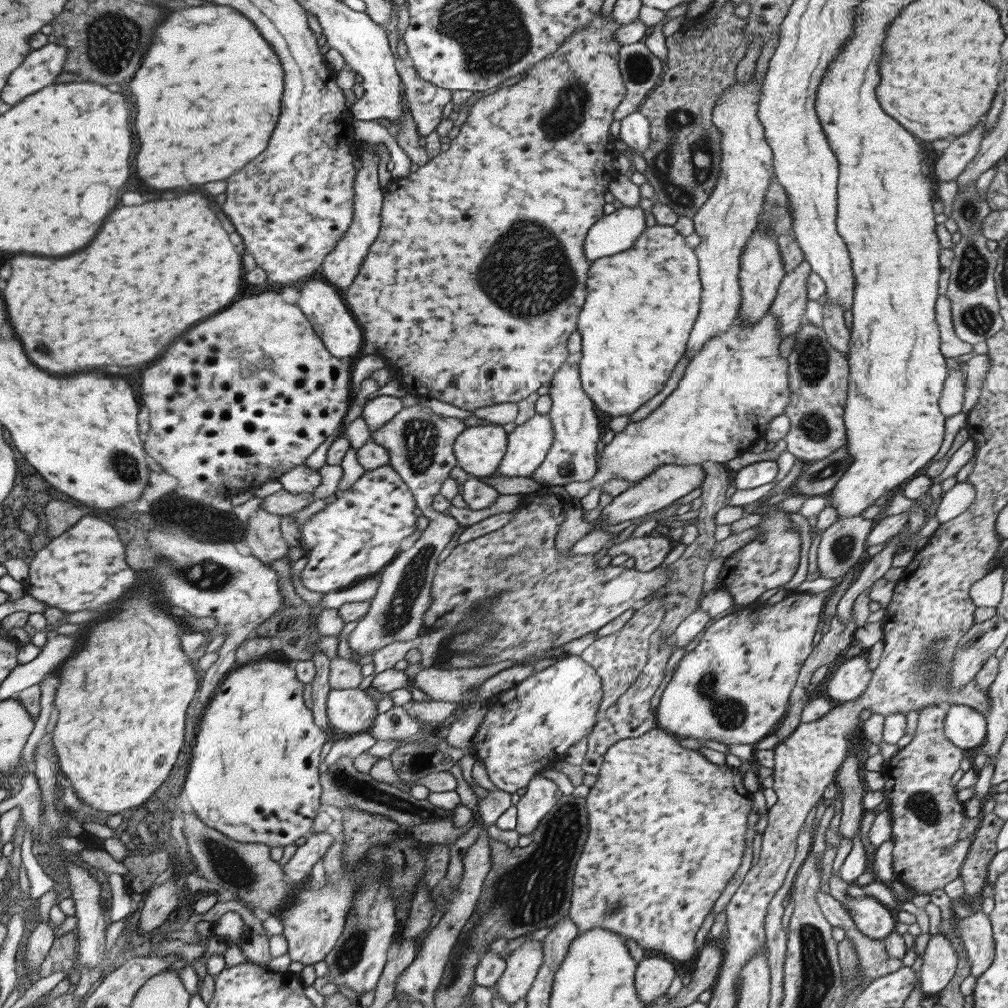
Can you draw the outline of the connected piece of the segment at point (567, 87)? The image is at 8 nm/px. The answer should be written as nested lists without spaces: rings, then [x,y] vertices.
[[[600,10],[600,13],[598,13],[598,15],[597,15],[597,17],[596,17],[596,18],[595,18],[595,19],[594,19],[594,20],[591,20],[591,23],[590,23],[590,24],[587,24],[587,26],[583,26],[583,28],[577,28],[577,31],[576,31],[576,32],[575,32],[575,33],[574,33],[574,34],[573,34],[573,35],[572,35],[572,36],[569,36],[569,37],[568,37],[568,38],[567,38],[567,39],[566,39],[566,40],[565,40],[565,41],[564,41],[564,42],[563,42],[563,43],[562,43],[562,44],[561,44],[561,45],[560,45],[560,48],[557,48],[557,49],[556,49],[556,50],[555,50],[555,51],[554,51],[554,52],[553,52],[553,53],[552,53],[552,54],[549,54],[549,55],[548,55],[548,56],[547,56],[547,58],[545,58],[545,59],[544,59],[544,60],[541,60],[541,61],[540,61],[540,62],[538,62],[538,63],[536,63],[536,64],[535,64],[535,65],[534,65],[534,66],[533,66],[533,67],[532,67],[532,68],[529,68],[529,69],[528,69],[528,70],[527,70],[527,72],[526,72],[526,73],[527,73],[527,75],[526,75],[526,77],[524,77],[524,79],[522,79],[522,80],[521,80],[521,81],[519,81],[519,82],[518,82],[518,83],[515,83],[515,84],[514,84],[514,85],[511,85],[511,86],[508,86],[508,87],[504,87],[504,88],[501,88],[501,89],[498,89],[498,91],[495,91],[495,92],[494,92],[494,93],[491,93],[491,94],[488,94],[488,95],[479,95],[479,96],[476,96],[476,97],[475,97],[475,98],[474,98],[474,100],[473,100],[473,101],[472,101],[472,102],[471,102],[471,112],[470,112],[470,114],[469,114],[469,117],[468,117],[468,118],[467,118],[467,119],[466,119],[466,121],[465,121],[465,123],[464,123],[464,124],[463,124],[463,125],[462,125],[462,126],[461,126],[461,127],[460,127],[460,132],[459,132],[459,134],[458,134],[458,135],[457,135],[457,136],[456,136],[456,138],[454,138],[454,139],[453,139],[453,140],[452,140],[452,142],[450,142],[450,148],[448,148],[448,152],[442,152],[442,154],[438,154],[438,156],[435,156],[435,157],[431,157],[431,159],[430,159],[430,160],[429,160],[429,161],[428,161],[428,162],[427,162],[427,163],[426,163],[426,164],[424,164],[424,166],[421,166],[421,167],[419,167],[419,168],[418,168],[418,170],[416,170],[416,171],[415,171],[415,172],[410,172],[410,174],[409,174],[409,175],[408,175],[408,176],[407,176],[407,177],[406,177],[406,178],[404,178],[404,177],[399,177],[399,178],[395,178],[395,179],[392,179],[392,181],[391,181],[391,184],[390,184],[390,187],[389,187],[389,189],[386,189],[386,190],[384,190],[384,191],[383,191],[383,205],[382,205],[382,208],[381,208],[381,225],[380,225],[380,230],[379,230],[379,233],[378,233],[378,236],[377,236],[377,237],[376,237],[376,240],[375,240],[375,241],[374,241],[374,242],[373,242],[373,243],[372,243],[372,246],[370,246],[370,248],[369,248],[369,251],[368,251],[368,254],[367,254],[367,255],[366,255],[366,256],[365,256],[365,257],[364,257],[364,260],[363,260],[363,261],[362,261],[362,264],[361,264],[361,265],[360,265],[360,268],[359,268],[359,271],[358,271],[358,272],[357,272],[357,275],[356,275],[356,276],[355,276],[355,277],[354,277],[354,280],[353,280],[353,281],[352,281],[352,284],[350,284],[350,286],[349,286],[349,287],[348,287],[348,288],[347,288],[347,289],[346,289],[346,290],[345,290],[345,292],[344,292],[344,294],[343,294],[343,297],[344,297],[344,301],[345,301],[345,302],[346,302],[346,304],[347,304],[347,307],[348,307],[348,308],[349,308],[349,311],[350,311],[350,312],[351,312],[351,313],[352,313],[352,314],[353,314],[353,316],[354,316],[354,317],[355,317],[355,320],[356,320],[356,321],[357,321],[357,323],[358,323],[358,324],[359,324],[359,326],[360,326],[360,327],[361,327],[361,329],[362,329],[362,332],[363,332],[363,342],[364,342],[364,347],[363,347],[363,349],[364,349],[364,350],[366,350],[366,354],[367,354],[367,355],[379,355],[379,356],[380,356],[380,357],[383,357],[383,358],[384,358],[384,359],[385,359],[385,360],[386,360],[386,365],[387,365],[387,369],[388,369],[388,370],[390,370],[390,371],[391,371],[391,372],[392,372],[392,373],[393,373],[393,374],[394,374],[394,379],[395,379],[395,380],[398,380],[398,382],[400,382],[400,388],[402,388],[402,390],[404,390],[404,392],[405,392],[405,393],[406,393],[406,395],[407,395],[407,394],[410,394],[410,395],[413,395],[413,396],[427,396],[427,397],[431,397],[431,398],[436,398],[436,400],[442,400],[442,402],[446,402],[446,404],[452,404],[452,406],[456,406],[456,407],[458,407],[458,408],[460,408],[460,409],[464,409],[464,410],[466,410],[466,411],[472,411],[472,412],[473,412],[473,411],[474,411],[474,410],[476,410],[476,408],[484,408],[484,406],[492,406],[492,405],[495,405],[495,404],[502,404],[502,403],[504,403],[504,402],[516,402],[516,403],[517,403],[517,402],[520,402],[520,401],[521,401],[521,400],[524,400],[524,397],[527,397],[527,396],[530,396],[530,395],[532,395],[532,394],[533,394],[533,393],[534,393],[534,392],[537,392],[537,390],[538,390],[538,389],[539,389],[539,388],[540,388],[540,387],[541,387],[541,386],[542,386],[542,385],[543,385],[543,384],[547,384],[547,383],[548,383],[548,384],[550,384],[550,381],[552,381],[552,379],[554,379],[554,373],[556,373],[556,371],[558,371],[558,369],[560,369],[560,367],[562,367],[562,365],[564,365],[564,362],[565,362],[565,361],[566,361],[566,359],[567,359],[567,358],[568,358],[568,356],[569,356],[569,353],[568,353],[568,350],[567,350],[567,340],[568,340],[568,339],[569,339],[569,336],[570,336],[570,335],[571,335],[571,334],[572,334],[572,333],[573,333],[573,332],[574,332],[574,331],[576,331],[576,330],[577,330],[577,320],[578,320],[578,317],[579,317],[579,314],[580,314],[580,311],[581,311],[581,310],[582,310],[582,307],[583,307],[583,306],[584,306],[584,303],[585,303],[585,298],[586,298],[586,293],[587,293],[587,284],[586,284],[586,281],[587,281],[587,272],[588,272],[588,271],[589,271],[589,266],[590,266],[590,263],[591,263],[591,262],[590,262],[590,261],[589,261],[589,260],[588,260],[588,259],[587,259],[587,258],[586,258],[586,257],[585,257],[585,254],[584,254],[584,251],[583,251],[583,244],[584,244],[584,243],[585,243],[585,238],[586,238],[586,235],[587,235],[587,232],[588,232],[588,229],[589,229],[589,228],[590,228],[590,227],[591,227],[591,226],[592,226],[592,225],[593,225],[593,224],[594,224],[594,223],[595,223],[595,222],[598,222],[598,220],[600,220],[600,218],[602,218],[602,217],[603,217],[603,216],[604,216],[604,211],[603,211],[603,208],[604,208],[604,205],[605,205],[605,204],[606,204],[606,202],[605,202],[605,201],[604,201],[604,192],[606,192],[606,191],[608,191],[608,190],[609,190],[609,184],[610,184],[610,182],[612,182],[612,181],[613,181],[613,180],[616,180],[616,178],[618,178],[618,177],[619,177],[619,176],[620,176],[620,174],[619,174],[619,172],[618,172],[618,171],[617,171],[617,170],[616,170],[616,168],[614,168],[614,163],[613,163],[613,162],[614,162],[614,160],[616,160],[616,158],[618,158],[618,155],[619,155],[619,154],[620,154],[620,153],[621,153],[621,152],[620,152],[620,151],[618,151],[618,150],[616,150],[616,146],[615,146],[615,144],[616,144],[616,142],[617,142],[617,139],[616,139],[616,138],[615,138],[615,137],[614,137],[614,136],[612,136],[612,135],[611,135],[611,134],[610,134],[610,133],[609,133],[609,132],[610,132],[610,124],[612,124],[612,122],[613,122],[613,121],[614,121],[614,118],[613,118],[613,114],[614,114],[614,111],[615,111],[615,110],[616,110],[616,107],[617,107],[617,106],[618,106],[618,105],[619,105],[619,104],[620,104],[620,101],[621,101],[621,100],[622,100],[622,99],[623,99],[623,98],[624,98],[624,95],[625,95],[625,92],[626,92],[626,89],[625,89],[625,86],[624,86],[624,85],[623,85],[623,80],[622,80],[622,77],[621,77],[621,72],[620,72],[620,67],[619,67],[619,66],[618,66],[618,55],[619,55],[619,53],[618,53],[618,52],[619,52],[619,48],[620,48],[620,47],[621,47],[621,46],[622,46],[622,44],[620,44],[620,43],[619,43],[619,42],[617,42],[617,37],[616,37],[616,36],[615,36],[615,34],[616,34],[616,33],[617,33],[617,30],[618,30],[618,29],[619,29],[619,28],[620,28],[620,26],[622,26],[622,24],[618,24],[618,23],[617,23],[617,22],[616,22],[616,21],[615,21],[615,18],[613,18],[613,15],[614,15],[614,14],[611,14],[611,15],[610,15],[610,16],[608,16],[608,18],[607,18],[607,19],[604,19],[604,16],[602,16],[602,14],[601,14],[601,11],[602,11],[602,10]]]

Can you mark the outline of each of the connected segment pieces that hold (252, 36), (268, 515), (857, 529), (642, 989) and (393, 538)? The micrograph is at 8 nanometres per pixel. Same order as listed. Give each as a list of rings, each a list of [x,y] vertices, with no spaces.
[[[204,4],[196,7],[186,7],[186,10],[178,10],[172,12],[154,32],[154,40],[142,60],[140,70],[136,72],[136,76],[130,82],[130,92],[134,96],[134,104],[136,104],[136,136],[142,142],[136,164],[138,164],[138,174],[140,178],[144,178],[146,184],[160,188],[160,190],[170,190],[170,188],[178,188],[178,186],[186,186],[186,184],[206,184],[206,182],[216,182],[216,180],[224,180],[228,176],[232,176],[234,172],[238,172],[242,166],[246,166],[252,156],[258,156],[270,140],[272,130],[278,124],[278,116],[280,116],[280,104],[282,104],[282,92],[284,92],[285,72],[279,56],[273,50],[272,45],[260,34],[256,25],[247,17],[242,15],[238,10],[230,6],[216,6]]]
[[[258,509],[249,517],[243,540],[252,555],[264,564],[284,557],[289,548],[281,533],[281,516],[264,509]]]
[[[860,517],[838,519],[824,531],[818,544],[818,568],[832,585],[839,581],[866,550],[866,541],[875,522]]]
[[[660,957],[644,958],[637,964],[635,989],[639,999],[648,1005],[660,998],[676,977],[676,968],[672,962]]]
[[[390,464],[366,470],[353,486],[333,496],[322,511],[312,515],[310,523],[301,525],[300,546],[306,552],[304,558],[307,558],[301,569],[303,587],[322,594],[340,592],[387,567],[401,552],[402,540],[417,530],[418,517],[412,513],[416,508],[412,492]]]

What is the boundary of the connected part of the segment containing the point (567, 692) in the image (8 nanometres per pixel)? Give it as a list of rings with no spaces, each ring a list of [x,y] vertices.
[[[568,655],[553,666],[530,675],[513,689],[502,691],[491,698],[484,720],[473,736],[472,754],[484,760],[489,779],[496,788],[509,793],[516,792],[528,786],[535,774],[563,762],[567,750],[591,734],[597,723],[602,699],[602,683],[596,669],[584,662],[580,655]]]

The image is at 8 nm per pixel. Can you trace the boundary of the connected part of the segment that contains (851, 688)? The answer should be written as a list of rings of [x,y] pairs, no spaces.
[[[856,655],[841,663],[834,675],[828,680],[828,696],[837,703],[851,702],[864,694],[870,684],[873,672],[868,667],[866,656]]]

